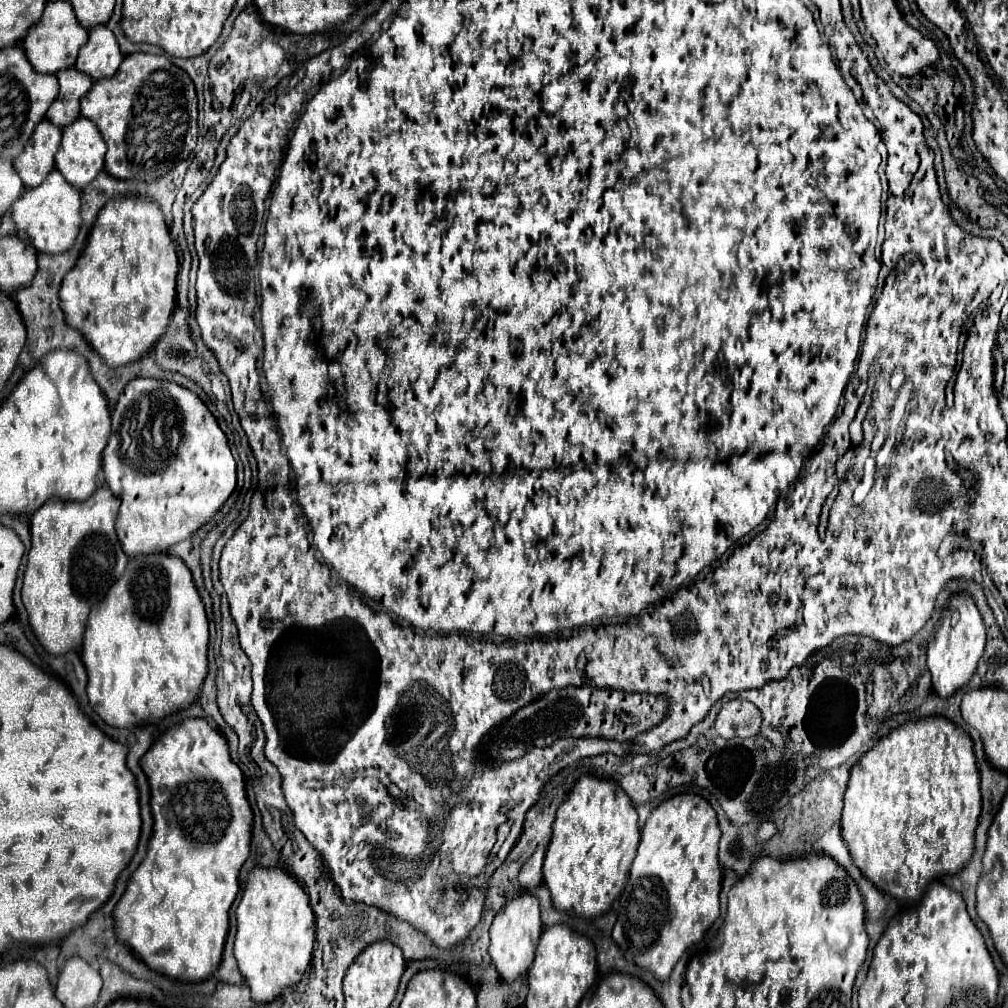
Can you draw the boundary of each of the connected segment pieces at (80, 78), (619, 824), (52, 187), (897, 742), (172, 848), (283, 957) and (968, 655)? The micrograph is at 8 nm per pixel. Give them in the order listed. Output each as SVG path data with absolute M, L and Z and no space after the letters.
M74 67L58 71L56 77L60 81L60 93L50 105L46 119L58 127L66 127L80 117L80 99L90 91L92 79Z
M586 775L576 783L568 799L558 807L552 827L554 835L544 857L544 883L550 889L554 907L558 911L570 911L578 917L596 917L606 913L626 885L628 869L640 843L638 815L632 801L618 783Z
M54 169L42 185L34 189L26 189L22 197L12 207L12 217L18 227L18 237L26 239L38 253L62 253L68 251L80 231L80 191L70 187L66 179Z
M926 717L890 731L852 767L842 809L842 839L856 867L882 893L918 903L932 879L956 875L972 857L980 809L980 773L972 739L946 717Z
M186 719L186 721L169 728L164 733L164 737L160 741L156 741L152 745L152 749L142 757L140 763L142 763L142 769L146 773L148 783L150 783L150 791L152 791L150 805L152 805L152 817L154 817L154 833L152 833L144 861L132 873L132 879L130 879L122 899L116 903L116 907L112 911L116 937L124 945L128 945L138 955L138 959L142 959L150 969L158 971L166 977L172 977L178 981L190 981L190 983L206 981L210 975L214 975L214 971L218 969L218 965L222 961L222 951L224 951L226 933L228 933L228 909L240 889L240 885L238 885L240 867L250 853L250 833L252 833L252 819L254 817L252 817L252 809L248 807L248 797L246 797L246 789L244 789L244 775L242 775L240 767L230 759L226 739L218 731L214 731L204 719Z
M256 867L248 877L246 889L236 907L236 919L238 931L234 955L240 973L250 987L252 1001L270 1003L282 993L282 989L294 987L310 967L316 931L308 893L302 883L284 869Z
M968 595L952 597L950 607L944 611L928 643L928 669L932 673L932 691L938 697L950 697L956 689L968 685L984 653L984 645L986 645L986 629L974 599Z

